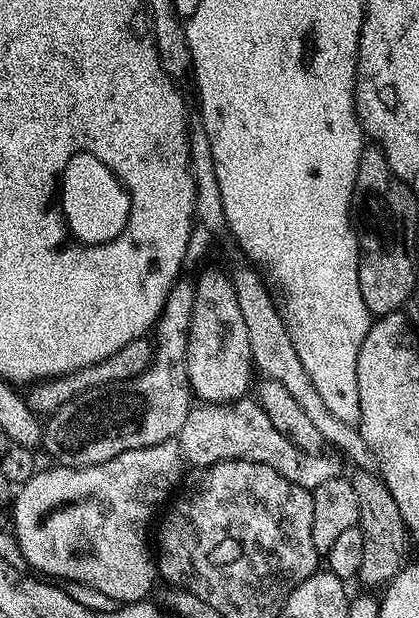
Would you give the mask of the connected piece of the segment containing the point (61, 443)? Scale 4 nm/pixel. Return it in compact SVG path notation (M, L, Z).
M178 281L169 291L167 301L161 310L161 317L155 324L157 343L155 339L153 358L149 360L147 370L127 381L107 383L103 387L96 387L87 393L76 395L75 398L67 401L59 410L48 416L43 427L43 450L45 449L46 453L53 458L50 460L54 464L62 467L90 467L99 465L103 461L111 461L111 457L119 457L119 453L127 453L127 449L143 449L176 440L177 434L183 429L183 421L187 421L187 413L191 406L185 346L189 340L193 288L192 282Z

